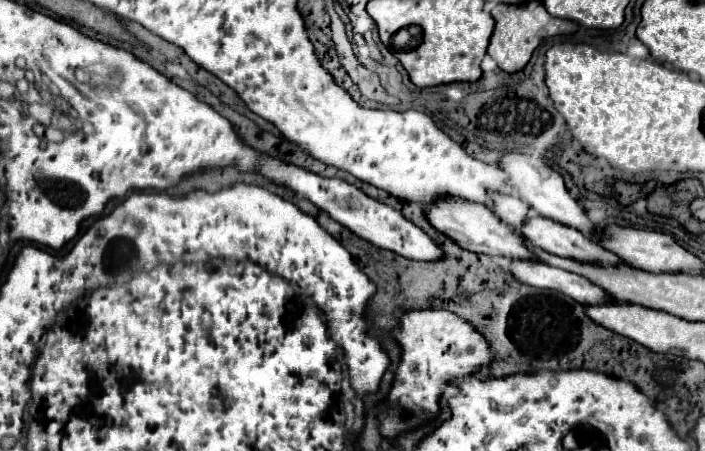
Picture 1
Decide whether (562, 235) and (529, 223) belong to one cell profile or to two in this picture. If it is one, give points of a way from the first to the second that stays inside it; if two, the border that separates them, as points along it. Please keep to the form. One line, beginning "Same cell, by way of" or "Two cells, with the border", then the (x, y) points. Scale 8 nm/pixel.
Same cell, by way of (546, 229)

